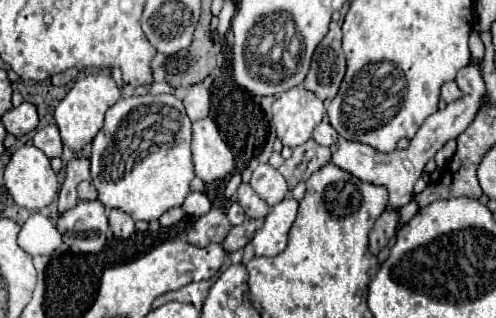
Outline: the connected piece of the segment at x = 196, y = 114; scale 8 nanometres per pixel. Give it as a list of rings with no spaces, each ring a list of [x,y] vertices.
[[[199,83],[199,85],[193,85],[185,99],[185,109],[187,109],[187,115],[191,121],[197,121],[197,119],[203,119],[209,115],[209,91]]]

